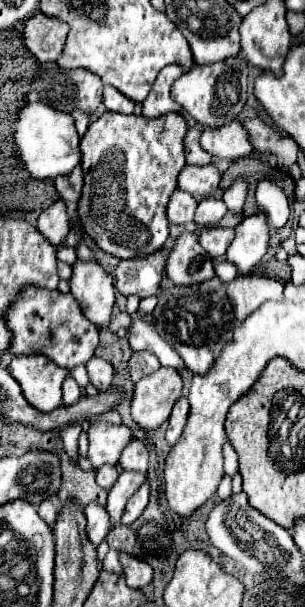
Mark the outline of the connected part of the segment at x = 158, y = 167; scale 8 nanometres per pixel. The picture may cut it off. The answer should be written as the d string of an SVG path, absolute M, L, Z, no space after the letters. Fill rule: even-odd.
M104 112L90 124L80 140L84 190L78 202L78 218L84 232L100 250L118 260L152 254L168 240L168 198L178 188L178 174L186 166L184 136L186 120L180 112L168 112L158 118L136 114ZM120 200L130 220L120 220Z

